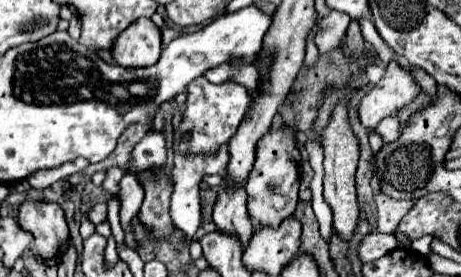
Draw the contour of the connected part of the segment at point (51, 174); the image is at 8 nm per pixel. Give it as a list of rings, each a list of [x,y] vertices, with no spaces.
[[[76,159],[76,161],[72,161],[72,163],[64,163],[64,165],[56,167],[56,169],[46,169],[46,171],[40,171],[40,173],[32,173],[30,185],[32,185],[34,189],[46,189],[46,187],[50,187],[52,183],[56,183],[56,181],[60,181],[60,179],[64,179],[64,177],[68,177],[68,175],[72,175],[72,173],[82,171],[86,165],[88,165],[88,161]]]

